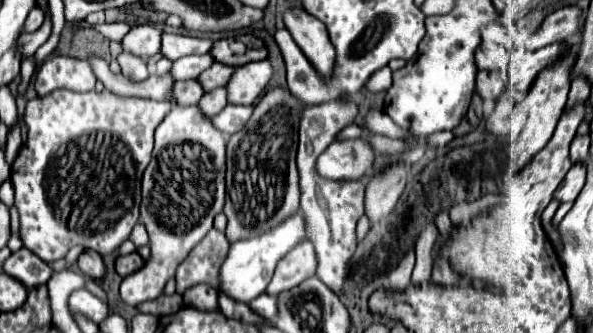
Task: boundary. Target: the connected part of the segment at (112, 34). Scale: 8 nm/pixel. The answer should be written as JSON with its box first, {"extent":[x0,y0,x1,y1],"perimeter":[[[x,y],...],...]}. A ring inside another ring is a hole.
{"extent":[79,20,131,41],"perimeter":[[[86,20],[80,22],[79,26],[81,28],[93,28],[100,33],[103,33],[107,39],[115,39],[115,41],[121,41],[123,35],[129,33],[131,25],[129,23],[109,23],[109,25],[89,25]]]}

